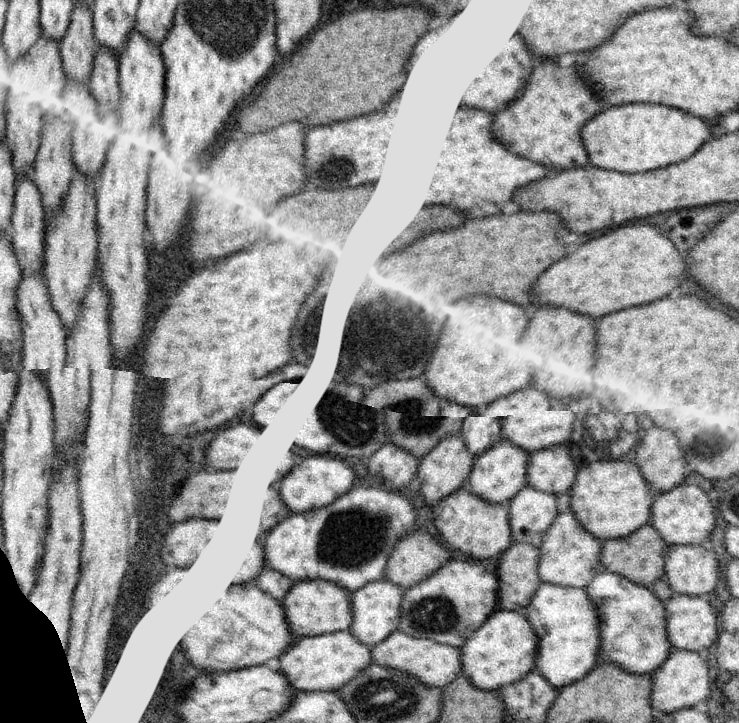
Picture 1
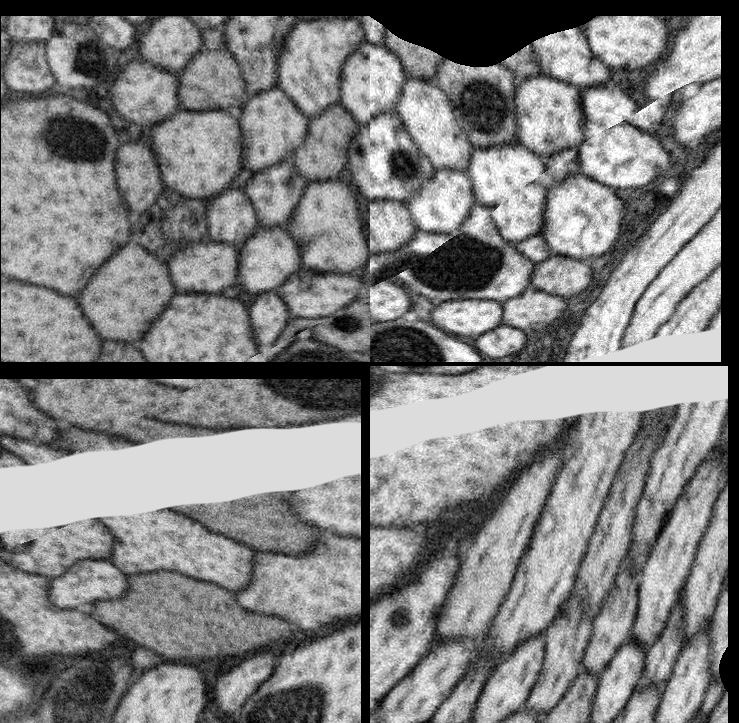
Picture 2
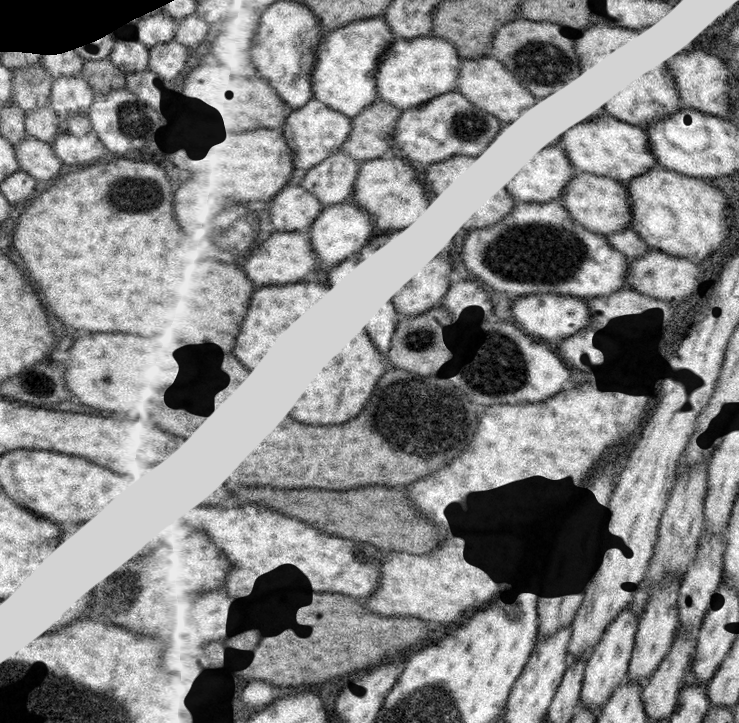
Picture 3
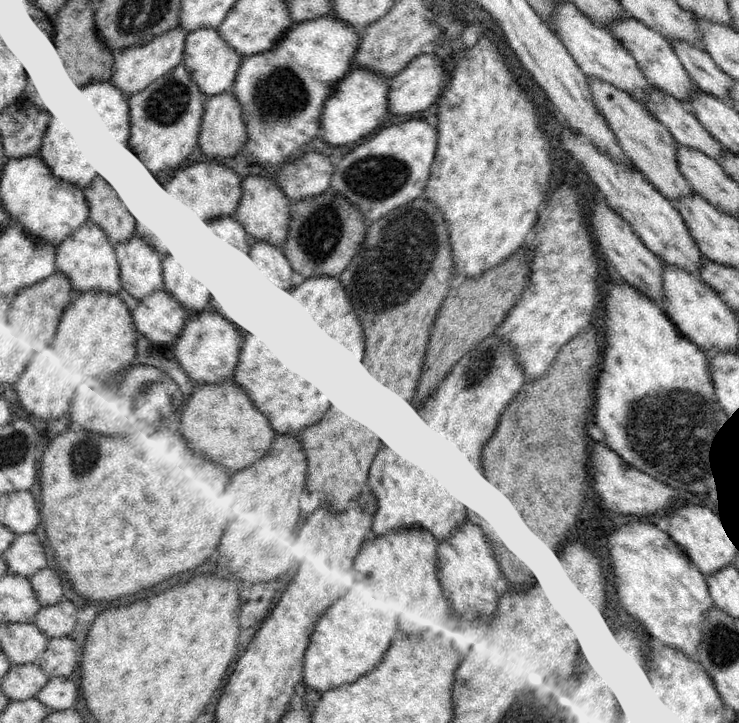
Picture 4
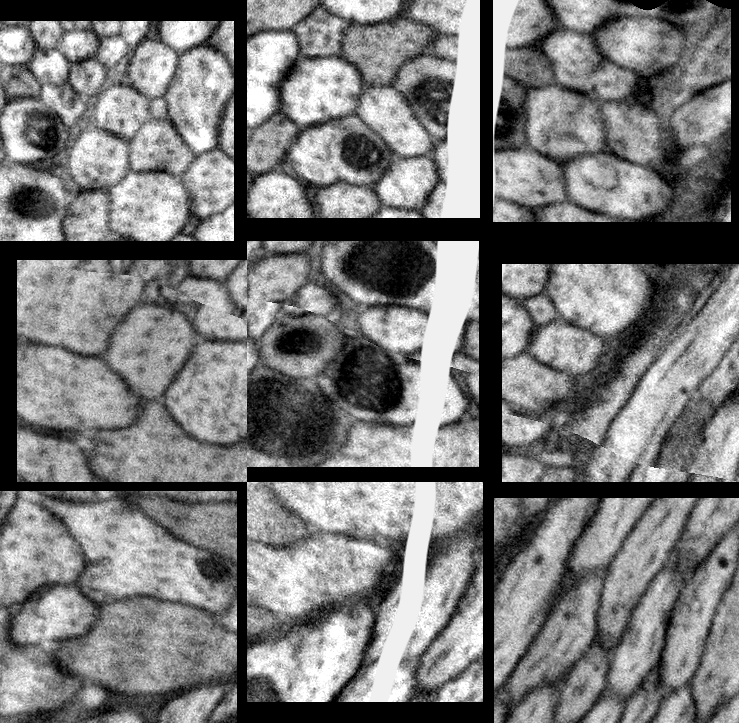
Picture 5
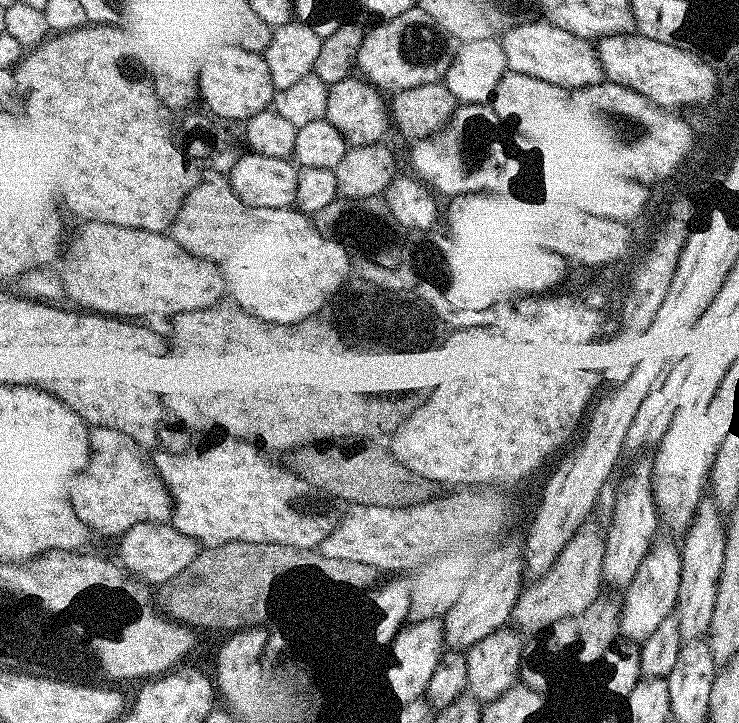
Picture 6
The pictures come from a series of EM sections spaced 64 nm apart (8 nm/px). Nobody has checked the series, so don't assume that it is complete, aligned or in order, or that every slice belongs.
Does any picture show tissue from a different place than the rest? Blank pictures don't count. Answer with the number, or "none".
none

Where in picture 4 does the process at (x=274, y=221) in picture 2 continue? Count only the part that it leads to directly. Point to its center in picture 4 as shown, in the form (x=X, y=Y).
(x=141, y=267)

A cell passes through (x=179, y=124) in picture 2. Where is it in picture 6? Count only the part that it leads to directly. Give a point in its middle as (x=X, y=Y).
(x=235, y=83)

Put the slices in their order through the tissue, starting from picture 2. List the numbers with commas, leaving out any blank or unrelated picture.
2, 3, 5, 1, 4, 6

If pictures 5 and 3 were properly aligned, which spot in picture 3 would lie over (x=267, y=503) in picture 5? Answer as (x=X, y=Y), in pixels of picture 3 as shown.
(x=419, y=515)

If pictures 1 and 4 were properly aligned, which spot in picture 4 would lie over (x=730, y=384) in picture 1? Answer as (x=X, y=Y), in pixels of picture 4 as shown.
(x=92, y=550)

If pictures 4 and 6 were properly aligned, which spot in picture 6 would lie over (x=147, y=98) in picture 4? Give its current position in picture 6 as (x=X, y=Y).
(x=417, y=23)

